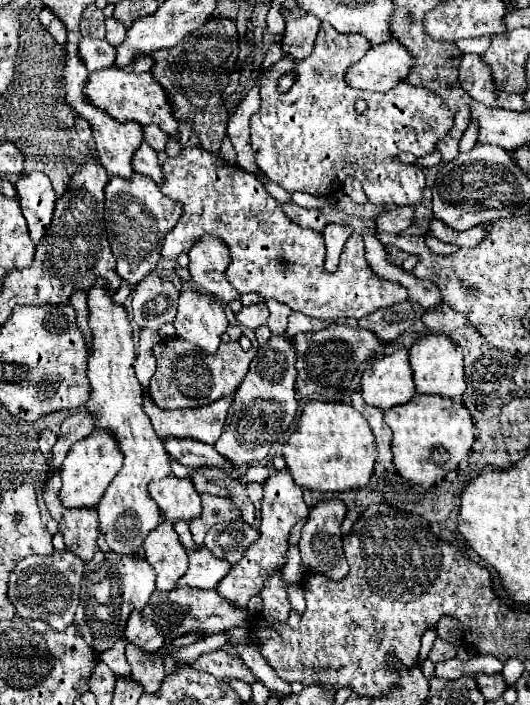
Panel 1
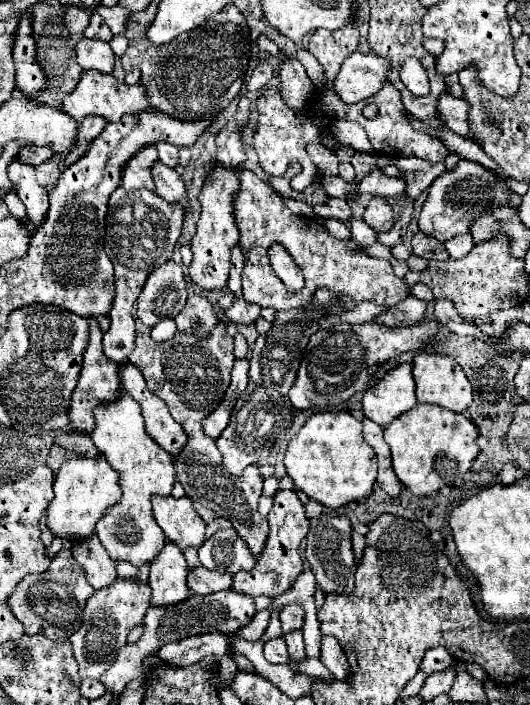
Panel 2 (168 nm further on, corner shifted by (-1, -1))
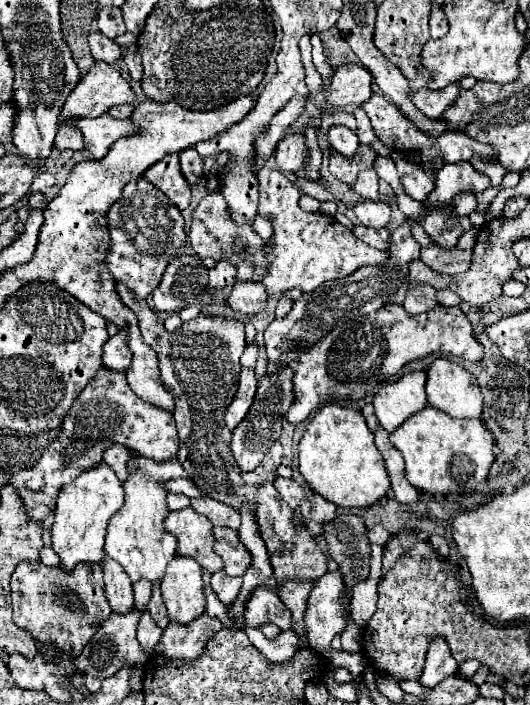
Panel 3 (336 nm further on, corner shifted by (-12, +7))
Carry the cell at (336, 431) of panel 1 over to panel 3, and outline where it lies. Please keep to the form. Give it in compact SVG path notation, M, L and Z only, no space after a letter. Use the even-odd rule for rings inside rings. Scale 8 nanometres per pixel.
M336 404L322 406L314 418L308 422L306 432L298 444L298 458L300 458L300 472L308 486L318 492L322 498L334 502L342 508L366 508L376 504L382 496L386 496L390 488L388 472L384 468L384 458L374 444L374 434L368 430L364 416L352 408L340 408Z

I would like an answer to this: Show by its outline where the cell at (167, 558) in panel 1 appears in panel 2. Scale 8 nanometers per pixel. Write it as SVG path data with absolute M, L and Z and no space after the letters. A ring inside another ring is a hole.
M167 542L161 554L151 564L151 606L169 606L185 602L189 598L187 574L189 568L183 552L175 544Z

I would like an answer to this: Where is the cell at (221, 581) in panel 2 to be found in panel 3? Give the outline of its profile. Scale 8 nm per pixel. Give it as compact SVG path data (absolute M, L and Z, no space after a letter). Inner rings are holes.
M218 570L216 574L212 574L210 586L212 586L212 590L218 594L218 598L224 604L232 604L234 598L238 596L240 588L242 588L242 578L240 576L238 578L232 578L224 570Z

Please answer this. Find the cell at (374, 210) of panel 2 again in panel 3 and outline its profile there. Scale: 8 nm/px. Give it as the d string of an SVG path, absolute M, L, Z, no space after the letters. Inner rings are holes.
M364 200L364 202L354 206L354 216L364 226L386 228L388 222L390 222L390 206L386 202L382 202L382 200L378 200L378 202Z

